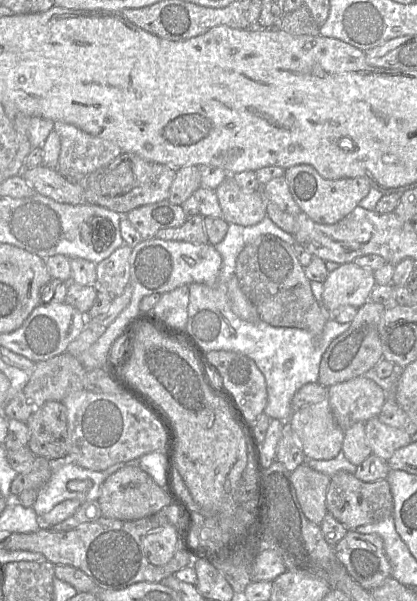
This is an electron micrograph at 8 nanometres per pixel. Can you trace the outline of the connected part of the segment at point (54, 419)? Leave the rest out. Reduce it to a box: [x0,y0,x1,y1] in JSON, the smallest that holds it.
[26,401,67,460]

